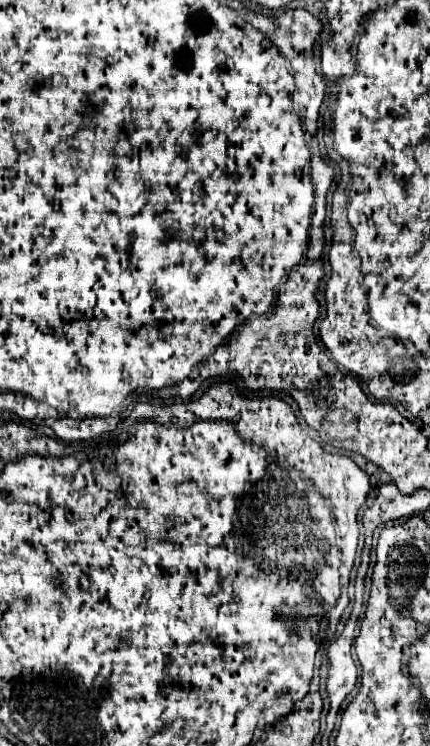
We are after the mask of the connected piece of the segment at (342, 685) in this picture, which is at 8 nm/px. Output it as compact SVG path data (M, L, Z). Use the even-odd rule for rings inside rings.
M358 570L355 578L355 599L353 610L343 629L343 633L337 637L337 641L329 649L329 677L327 677L327 691L331 699L331 715L335 717L337 709L341 707L343 699L355 689L358 671L353 657L351 657L351 645L353 645L353 631L360 617L364 603L364 579L367 570Z

